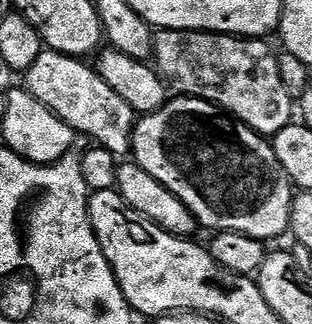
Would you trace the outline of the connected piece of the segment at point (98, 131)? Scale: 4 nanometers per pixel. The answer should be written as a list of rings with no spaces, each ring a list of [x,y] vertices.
[[[46,48],[31,63],[31,67],[23,74],[23,87],[39,103],[47,106],[63,123],[73,128],[74,134],[89,135],[100,148],[111,151],[118,159],[130,156],[133,148],[133,126],[135,114],[131,106],[123,103],[107,83],[97,74],[96,68],[84,60],[69,57],[65,53],[57,53]]]

